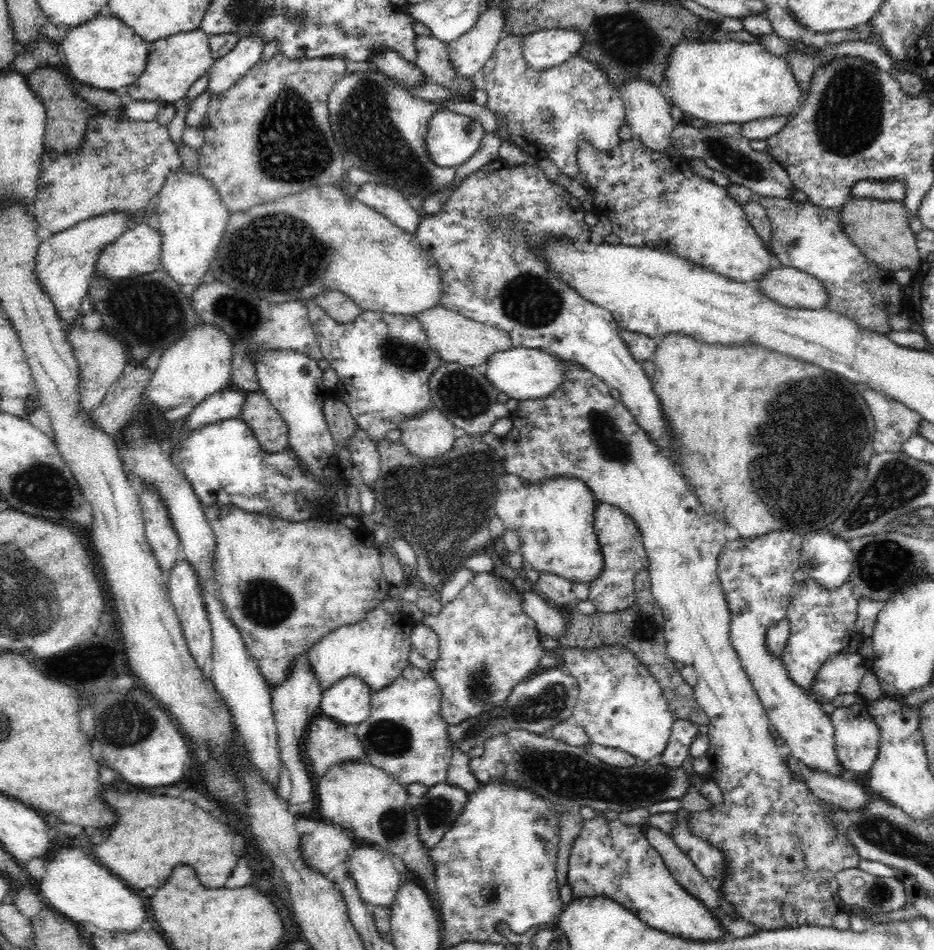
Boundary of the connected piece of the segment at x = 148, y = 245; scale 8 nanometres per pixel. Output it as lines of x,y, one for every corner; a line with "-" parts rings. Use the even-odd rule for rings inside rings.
139,219
135,224
124,231
116,240
107,244
100,252
94,264
95,274
108,278
126,278
134,274
148,274
158,270
161,264
161,236
158,230
150,227
146,221

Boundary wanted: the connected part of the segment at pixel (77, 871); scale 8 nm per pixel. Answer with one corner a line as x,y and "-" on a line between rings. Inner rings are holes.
56,844
44,858
46,874
40,878
38,892
46,906
51,907
64,917
76,922
90,922
100,930
130,932
146,922
146,908
138,894
132,894
126,884
112,876
98,862
84,856
80,848
68,848
66,844

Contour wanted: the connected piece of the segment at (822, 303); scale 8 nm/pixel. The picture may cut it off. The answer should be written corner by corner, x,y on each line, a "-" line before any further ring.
772,268
756,283
760,292
787,308
825,309
827,306
828,289
814,276
796,268

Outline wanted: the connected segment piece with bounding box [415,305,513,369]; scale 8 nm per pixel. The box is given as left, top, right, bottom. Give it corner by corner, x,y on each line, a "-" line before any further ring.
441,305
418,312
415,316
424,327
428,335
428,345
438,353
446,363
456,363
462,366
472,366
481,369
488,362
488,356
500,350
512,348
510,335
499,328
482,324
480,321
470,320
458,312
452,312

